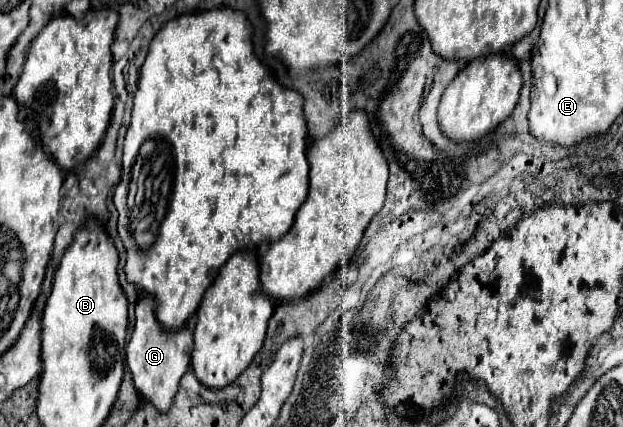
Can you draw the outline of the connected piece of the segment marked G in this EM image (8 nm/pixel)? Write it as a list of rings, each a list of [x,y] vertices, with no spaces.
[[[144,295],[136,305],[136,327],[132,339],[126,347],[126,367],[132,373],[134,385],[144,399],[148,399],[158,411],[168,411],[172,399],[178,391],[180,377],[190,367],[190,353],[192,353],[192,331],[188,327],[180,327],[180,331],[168,331],[156,321],[156,301]]]

